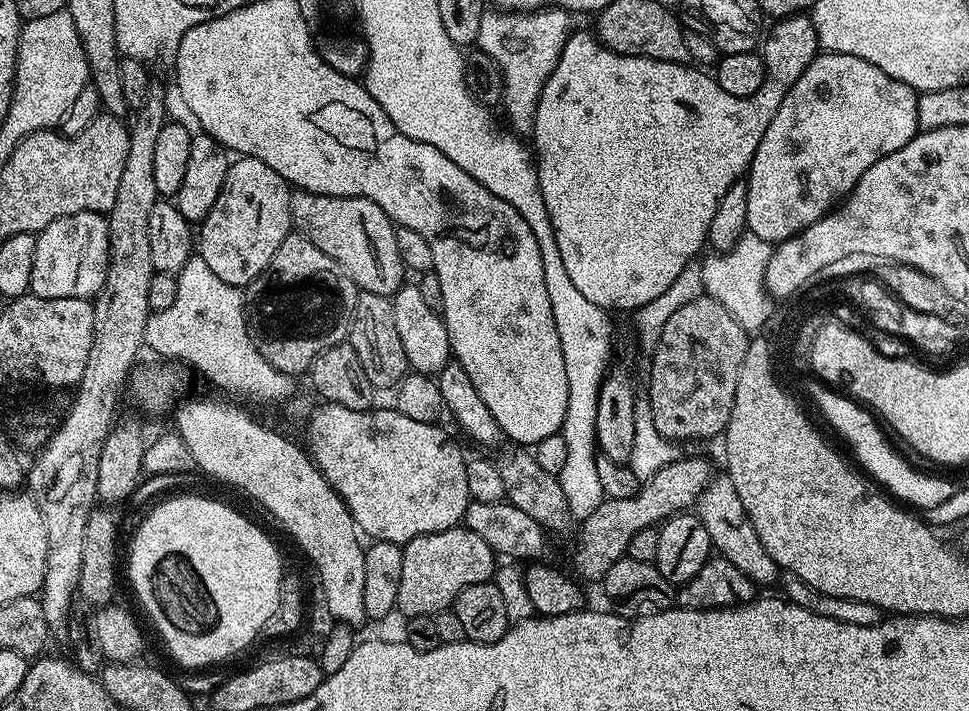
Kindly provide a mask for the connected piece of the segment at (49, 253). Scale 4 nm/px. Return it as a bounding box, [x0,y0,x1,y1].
[30,212,108,298]

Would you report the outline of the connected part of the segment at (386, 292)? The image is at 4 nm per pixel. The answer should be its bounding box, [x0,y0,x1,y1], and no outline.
[290,190,406,298]

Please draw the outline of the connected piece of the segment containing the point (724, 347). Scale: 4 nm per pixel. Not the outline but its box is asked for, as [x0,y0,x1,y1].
[646,294,750,442]

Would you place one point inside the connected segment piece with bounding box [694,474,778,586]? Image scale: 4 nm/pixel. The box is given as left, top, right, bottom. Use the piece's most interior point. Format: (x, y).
(732, 535)

